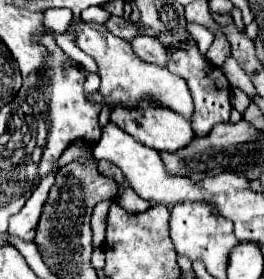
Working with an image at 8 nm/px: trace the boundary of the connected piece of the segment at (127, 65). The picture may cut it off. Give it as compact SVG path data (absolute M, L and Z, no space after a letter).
M78 23L78 37L76 37L76 45L88 53L96 65L98 65L98 73L100 73L100 95L103 99L103 108L99 114L99 125L103 128L110 118L110 105L124 105L124 107L140 107L142 103L154 103L156 107L168 107L172 111L176 111L178 115L182 115L184 119L190 119L194 109L192 109L192 97L190 91L184 83L184 79L180 79L178 75L172 75L166 67L154 65L154 63L146 63L142 59L138 59L128 41L114 37L110 31L106 31L104 25L98 23Z

